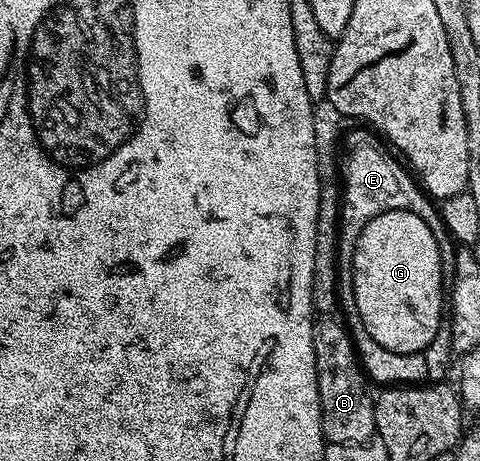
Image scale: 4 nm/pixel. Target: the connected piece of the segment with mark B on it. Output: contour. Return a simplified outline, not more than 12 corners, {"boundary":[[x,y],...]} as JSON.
{"boundary":[[315,320],[327,444],[376,435],[375,396],[344,321]]}

